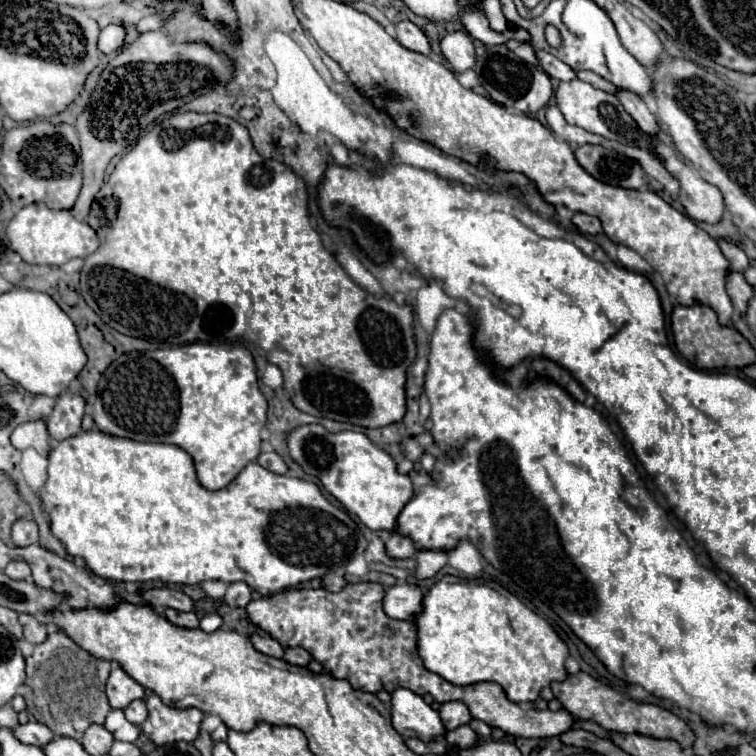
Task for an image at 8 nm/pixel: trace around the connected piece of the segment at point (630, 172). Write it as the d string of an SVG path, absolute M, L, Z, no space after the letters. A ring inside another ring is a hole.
M584 144L576 148L574 154L580 166L600 182L634 190L644 186L642 166L622 152L614 152L596 144Z

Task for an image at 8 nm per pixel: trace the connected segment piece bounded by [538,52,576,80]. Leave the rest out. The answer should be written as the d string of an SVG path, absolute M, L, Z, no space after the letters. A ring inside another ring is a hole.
M538 52L538 58L540 58L540 64L548 76L552 76L556 80L574 80L576 72L562 60L558 60L556 56L552 56L548 52Z

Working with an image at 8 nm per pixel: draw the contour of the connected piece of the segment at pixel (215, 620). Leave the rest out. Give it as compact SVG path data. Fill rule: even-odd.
M210 612L210 614L204 614L204 618L200 620L200 628L206 630L206 632L214 632L216 628L222 626L222 618L216 614L216 612Z

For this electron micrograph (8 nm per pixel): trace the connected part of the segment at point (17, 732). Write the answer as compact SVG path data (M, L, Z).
M26 722L26 724L18 724L16 728L12 728L14 736L24 742L24 744L34 744L34 746L44 746L46 742L50 742L54 738L54 734L40 722Z

